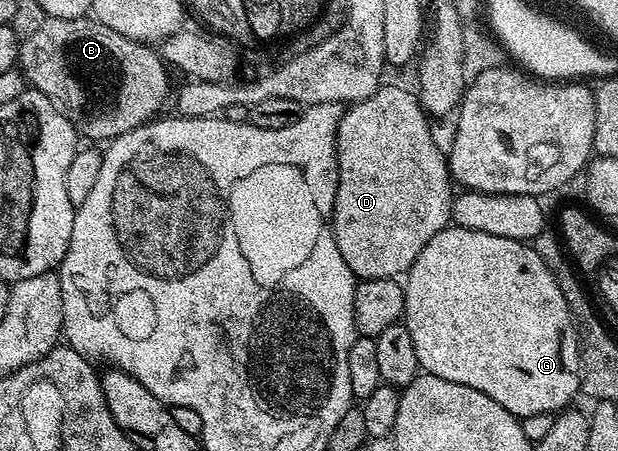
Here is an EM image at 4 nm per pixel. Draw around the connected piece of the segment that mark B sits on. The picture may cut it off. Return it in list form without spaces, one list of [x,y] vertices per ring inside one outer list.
[[[90,16],[77,19],[48,17],[34,35],[29,35],[20,44],[18,68],[30,88],[59,106],[59,110],[70,119],[76,134],[83,136],[84,133],[95,143],[110,142],[131,129],[147,124],[160,112],[158,109],[167,97],[169,69],[160,54],[150,44],[129,39]]]

